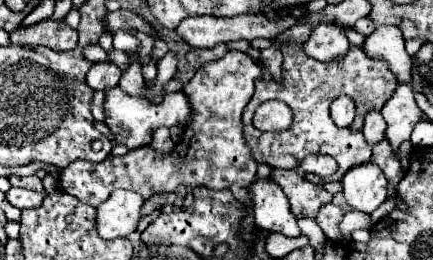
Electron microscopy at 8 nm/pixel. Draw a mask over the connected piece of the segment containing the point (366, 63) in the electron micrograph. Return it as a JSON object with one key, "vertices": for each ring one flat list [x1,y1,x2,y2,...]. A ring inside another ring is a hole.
{"vertices":[[282,44,280,52,284,54,282,80,276,82,272,74,262,66,262,78,256,82,256,92,242,116,244,138,252,150,254,160,258,164,268,164,270,168,296,168,308,154,328,154,336,158,340,166,338,172,328,178,330,182,340,182,342,174,346,174,346,170,354,166,374,162,384,172,386,180,396,188,404,176,404,166,398,158,392,158,388,140,384,138,378,144,368,144,362,136,364,116,370,110,382,110,382,106,392,98,398,86,398,78,394,78,390,66,386,66,386,62,378,58,370,58,362,50,362,46,350,46,350,50,342,58,334,58,330,62,318,62,314,58,308,58,302,46],[342,94,354,98,356,104,356,118,350,128,338,128,330,118,330,104],[272,98,284,100,292,108,294,122,290,124,290,128,280,132,262,132,252,126,252,116,256,106]]}

